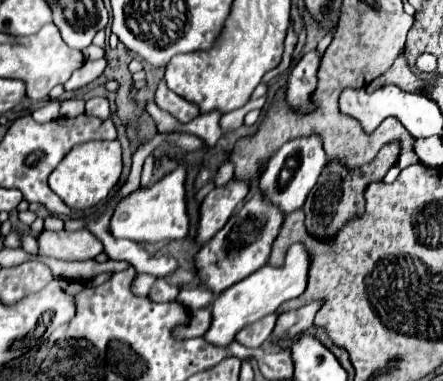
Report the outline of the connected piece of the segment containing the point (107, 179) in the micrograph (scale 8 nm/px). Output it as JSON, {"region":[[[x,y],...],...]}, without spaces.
{"region":[[[88,141],[76,145],[52,171],[48,185],[70,209],[94,209],[104,203],[110,189],[118,183],[122,173],[122,147],[120,141]]]}

